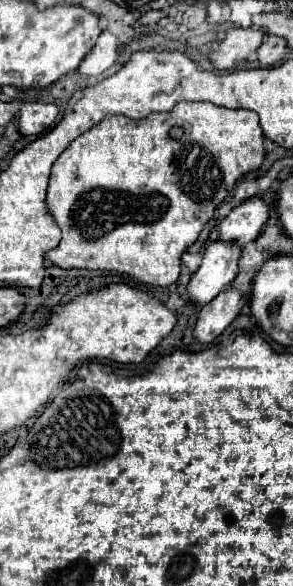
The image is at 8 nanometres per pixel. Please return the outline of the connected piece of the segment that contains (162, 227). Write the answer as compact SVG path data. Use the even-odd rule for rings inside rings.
M180 102L178 106L174 106L174 110L170 110L166 114L150 114L150 118L146 118L142 122L132 122L130 118L122 118L122 116L110 116L110 118L102 120L92 130L78 136L68 146L68 150L64 150L64 154L60 154L58 162L52 166L52 178L50 178L50 186L48 186L46 206L48 206L50 216L54 218L54 222L58 224L58 228L62 232L62 240L54 250L46 252L46 258L60 268L114 270L120 274L130 274L142 284L152 284L152 286L174 284L180 276L180 256L186 252L186 248L190 244L194 244L198 240L204 224L212 218L216 204L220 204L234 190L240 176L244 176L250 170L260 168L260 164L264 160L262 142L264 142L264 134L262 134L260 122L258 122L258 114L254 114L252 110L244 110L244 108L236 108L236 110L220 108L210 102ZM174 128L182 130L180 138L172 136Z

